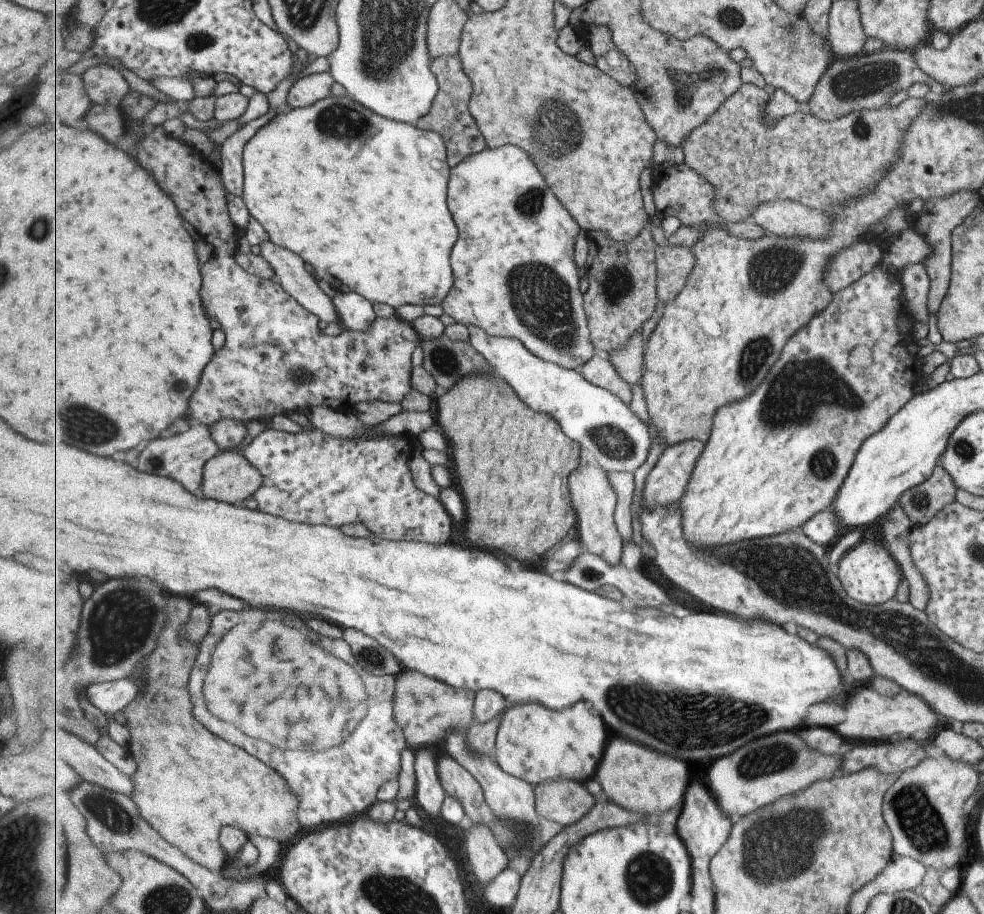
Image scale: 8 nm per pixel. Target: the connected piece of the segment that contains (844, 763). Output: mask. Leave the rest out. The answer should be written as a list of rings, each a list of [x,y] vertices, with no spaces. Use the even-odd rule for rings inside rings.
[[[900,739],[893,743],[859,744],[839,758],[841,775],[849,775],[863,768],[899,775],[903,770],[917,766],[917,762],[928,758],[928,755],[921,744],[912,739]]]

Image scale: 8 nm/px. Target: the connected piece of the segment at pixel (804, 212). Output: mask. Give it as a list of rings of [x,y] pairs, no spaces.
[[[791,200],[761,202],[752,219],[771,235],[801,236],[819,240],[829,234],[831,220],[821,210]]]

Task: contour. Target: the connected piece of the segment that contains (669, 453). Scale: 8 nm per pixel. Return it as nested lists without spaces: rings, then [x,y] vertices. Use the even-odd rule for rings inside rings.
[[[689,440],[677,442],[677,445],[668,445],[646,477],[641,505],[643,503],[647,504],[649,508],[678,505],[688,490],[697,462],[700,461],[700,457],[704,454],[705,448],[705,442],[700,442],[699,440]]]

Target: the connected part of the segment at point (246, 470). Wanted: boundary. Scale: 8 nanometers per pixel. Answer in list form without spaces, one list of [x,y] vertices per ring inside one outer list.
[[[243,449],[225,450],[205,466],[202,489],[208,499],[241,505],[263,482],[264,475],[244,456]]]

